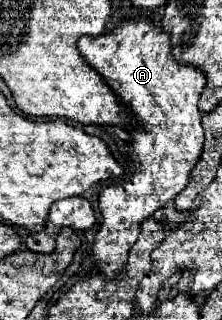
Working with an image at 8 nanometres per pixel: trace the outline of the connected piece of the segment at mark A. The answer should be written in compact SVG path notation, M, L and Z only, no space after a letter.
M146 18L128 20L98 38L84 36L78 40L78 50L132 110L134 118L144 122L144 130L130 130L132 144L128 150L134 160L134 176L124 184L100 192L102 224L96 232L92 254L100 276L114 280L126 264L128 250L138 238L140 224L152 218L156 210L164 208L188 186L190 172L204 146L198 100L206 86L206 76L194 66L178 64L170 54L170 36Z

